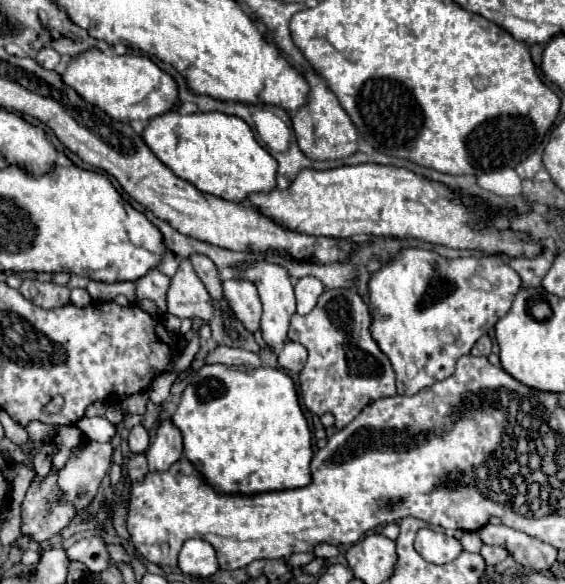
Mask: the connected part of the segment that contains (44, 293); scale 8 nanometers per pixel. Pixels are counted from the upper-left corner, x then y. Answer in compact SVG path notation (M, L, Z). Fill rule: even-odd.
M24 279L18 289L28 301L42 309L56 309L70 303L70 289L56 283L42 283L38 279Z

